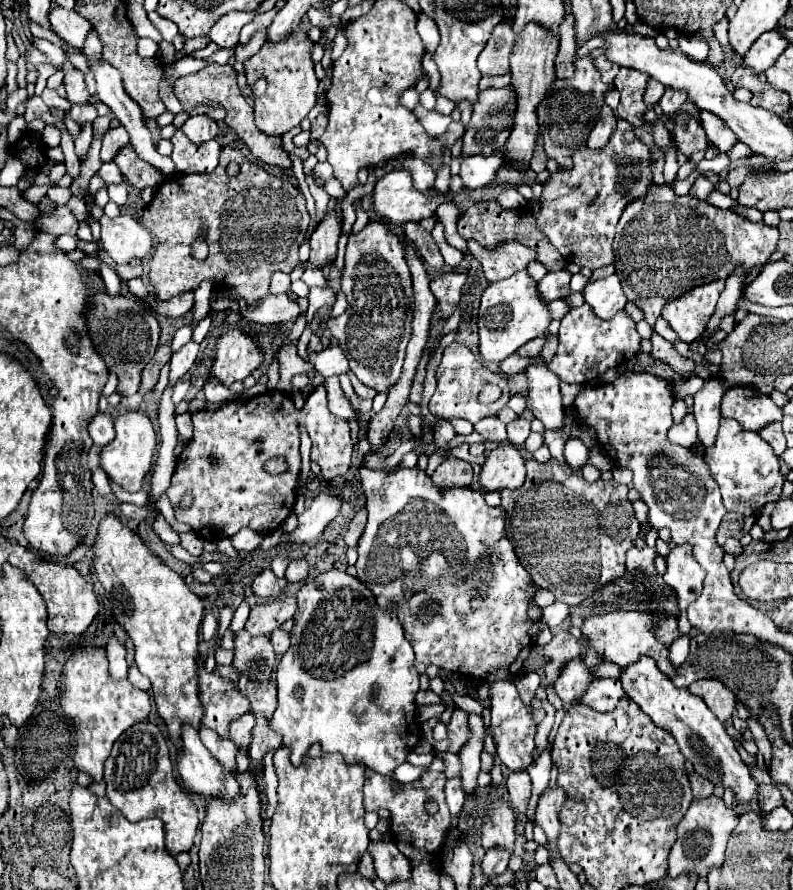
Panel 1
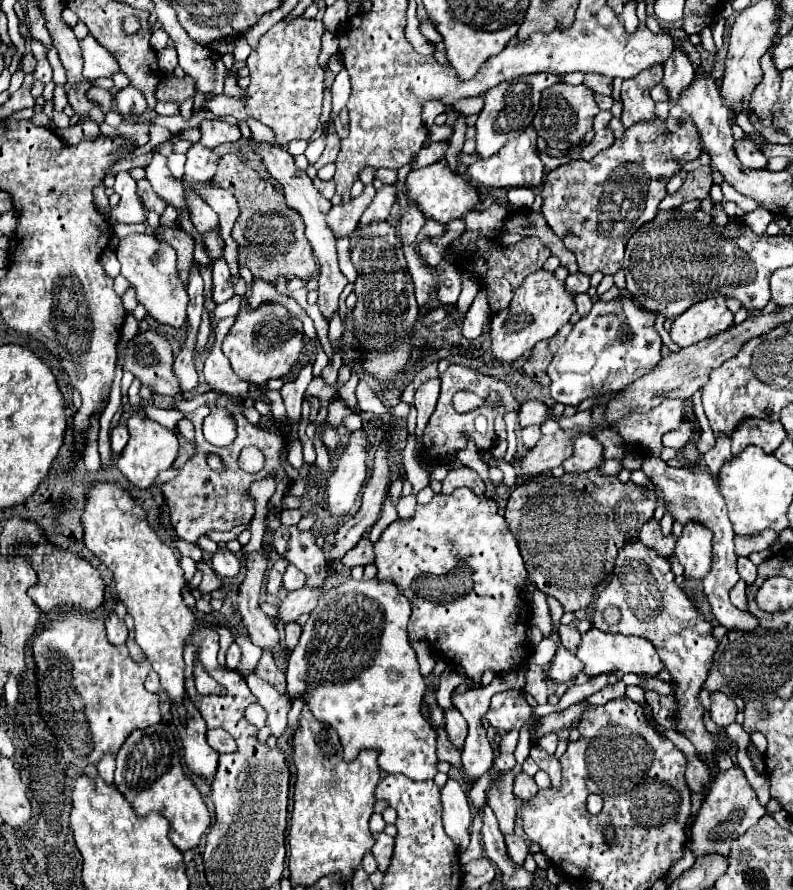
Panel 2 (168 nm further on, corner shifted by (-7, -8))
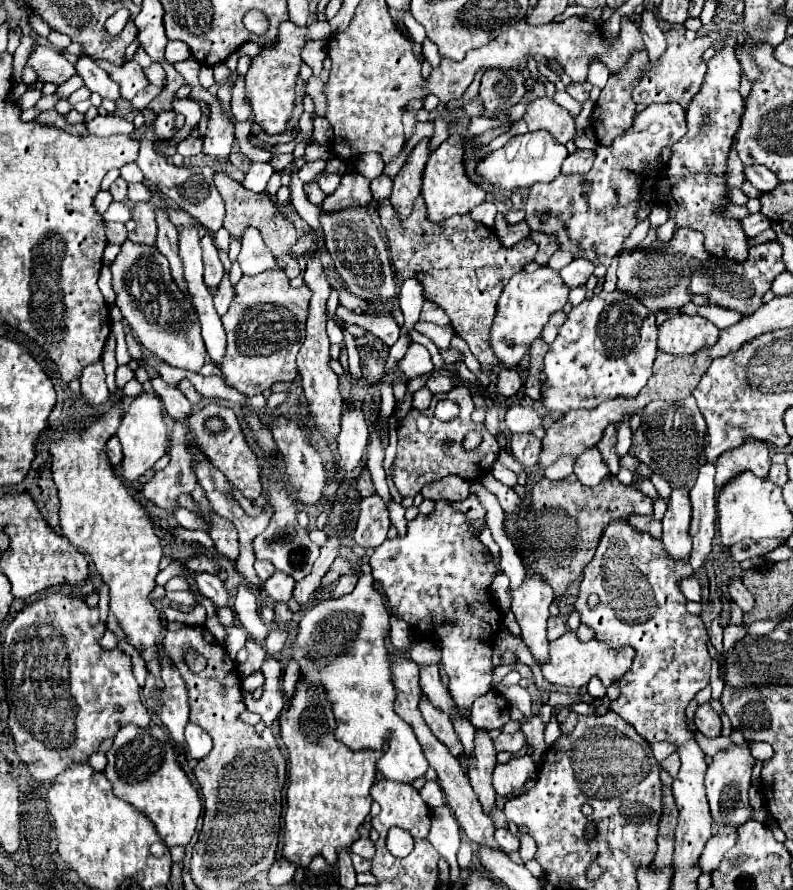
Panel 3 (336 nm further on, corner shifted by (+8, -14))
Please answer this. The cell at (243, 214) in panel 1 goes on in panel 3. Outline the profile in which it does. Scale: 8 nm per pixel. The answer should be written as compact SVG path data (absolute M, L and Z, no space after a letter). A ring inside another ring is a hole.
M224 173L215 174L214 183L215 186L217 186L217 190L219 190L219 194L221 194L221 198L223 198L223 202L225 202L227 214L225 214L223 226L229 230L229 234L231 234L233 238L241 240L245 228L249 228L249 226L257 228L257 230L261 232L265 244L271 246L271 252L273 252L279 260L285 262L285 274L287 274L287 278L297 278L299 272L301 272L301 268L299 268L297 258L291 256L291 248L293 248L295 242L297 242L297 232L295 232L295 226L291 224L291 220L285 216L283 208L277 208L277 204L273 204L273 200L271 200L269 194L265 194L265 192L263 192L263 194L255 194L255 192L243 188L241 182L225 176Z

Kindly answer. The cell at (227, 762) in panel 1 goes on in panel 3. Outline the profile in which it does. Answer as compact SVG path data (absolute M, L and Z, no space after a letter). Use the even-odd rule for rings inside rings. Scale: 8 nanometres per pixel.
M189 724L185 728L185 742L187 742L187 754L195 760L205 758L213 748L211 736L203 728L199 728L197 724Z

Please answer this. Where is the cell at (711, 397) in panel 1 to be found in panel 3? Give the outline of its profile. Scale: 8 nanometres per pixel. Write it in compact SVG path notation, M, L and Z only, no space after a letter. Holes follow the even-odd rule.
M703 464L699 468L699 478L691 490L691 504L693 504L693 556L691 556L691 566L695 570L701 570L705 556L711 550L713 536L715 536L715 466L713 464Z

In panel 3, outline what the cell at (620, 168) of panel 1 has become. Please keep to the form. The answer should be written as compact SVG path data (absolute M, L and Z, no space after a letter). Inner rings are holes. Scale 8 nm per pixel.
M653 104L635 116L635 122L611 146L597 146L595 164L587 174L559 174L553 182L535 182L525 200L525 222L531 230L553 236L559 250L569 250L575 258L585 258L593 266L609 266L621 250L629 232L637 226L637 210L641 202L641 186L645 178L645 162L661 156L663 146L673 146L687 132L685 110L679 104Z

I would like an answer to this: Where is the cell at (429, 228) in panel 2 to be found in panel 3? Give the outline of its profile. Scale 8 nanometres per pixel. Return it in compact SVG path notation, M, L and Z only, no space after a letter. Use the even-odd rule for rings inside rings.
M421 196L415 200L413 212L405 222L397 220L389 200L383 200L379 204L379 216L389 238L389 256L391 256L395 276L401 282L407 278L417 278L423 284L423 296L427 300L433 300L447 312L447 316L451 318L451 326L469 344L469 350L473 352L473 356L481 364L499 364L499 360L495 360L493 356L493 350L489 348L489 328L495 316L495 306L511 276L523 270L525 264L535 258L537 244L531 242L529 238L523 238L515 246L505 248L499 242L499 238L491 236L491 230L487 226L473 222L471 216L453 216L453 220L445 220L445 224L429 224L425 216L425 204L421 204Z

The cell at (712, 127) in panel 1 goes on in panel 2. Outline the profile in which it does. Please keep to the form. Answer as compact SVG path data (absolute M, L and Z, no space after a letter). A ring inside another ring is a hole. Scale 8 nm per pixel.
M750 140L736 142L734 144L734 150L736 150L736 156L742 162L742 166L746 166L750 170L766 170L768 168L768 158Z

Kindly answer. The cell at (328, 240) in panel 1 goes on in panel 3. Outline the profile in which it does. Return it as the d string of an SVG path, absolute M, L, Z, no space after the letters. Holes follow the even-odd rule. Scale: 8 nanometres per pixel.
M347 172L343 174L339 188L323 200L321 212L329 214L343 208L351 208L351 206L361 206L361 204L365 206L369 200L371 200L369 180L357 172Z

